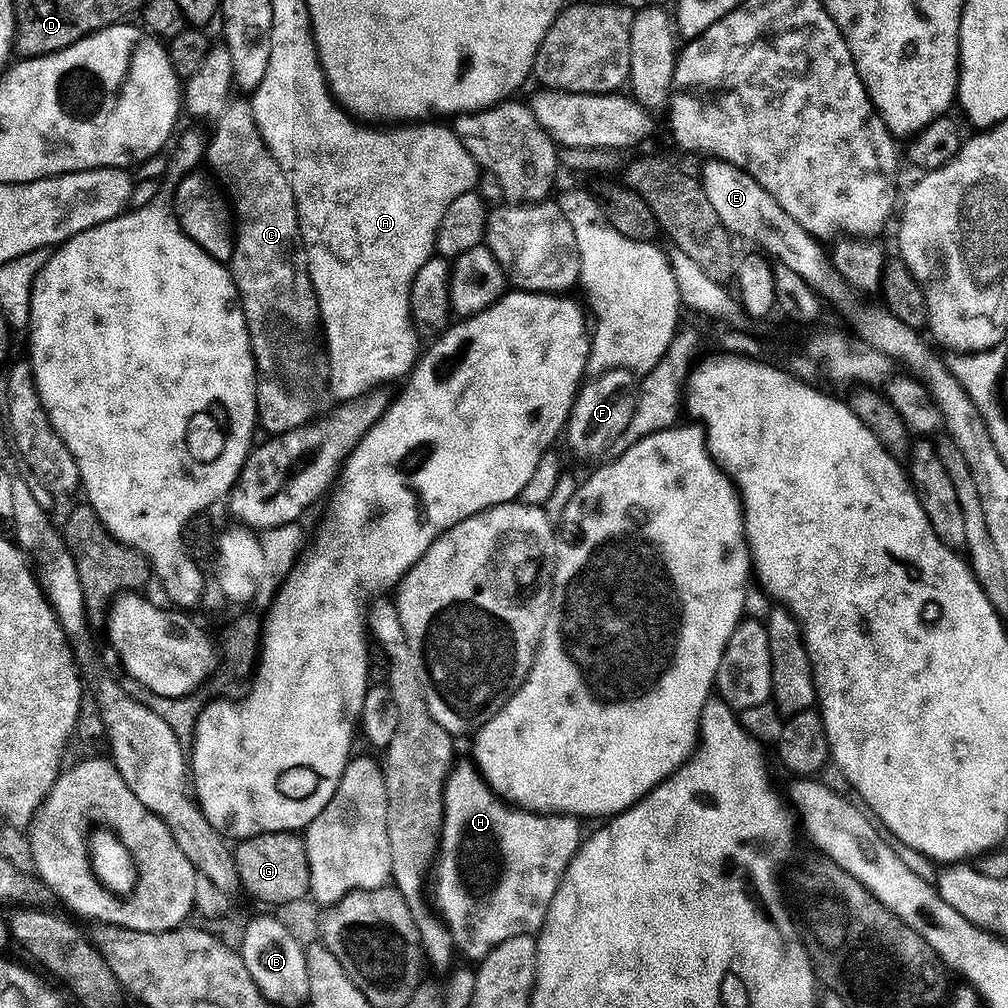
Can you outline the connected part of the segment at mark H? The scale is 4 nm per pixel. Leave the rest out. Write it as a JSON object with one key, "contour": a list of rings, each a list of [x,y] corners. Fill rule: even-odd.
{"contour":[[[463,762],[457,763],[448,776],[448,785],[444,791],[444,833],[440,839],[440,854],[438,857],[438,867],[434,872],[434,888],[436,884],[436,900],[440,903],[438,907],[439,915],[445,924],[448,925],[452,935],[452,943],[455,951],[464,956],[469,956],[473,962],[485,960],[491,952],[502,942],[507,942],[509,938],[518,938],[519,936],[531,936],[539,933],[543,928],[550,906],[560,889],[560,883],[564,881],[564,875],[568,873],[568,868],[572,865],[572,860],[580,851],[582,835],[580,836],[579,819],[570,816],[541,816],[535,812],[525,812],[503,800],[501,800],[485,783],[484,777],[480,775],[480,769],[475,763]]]}

